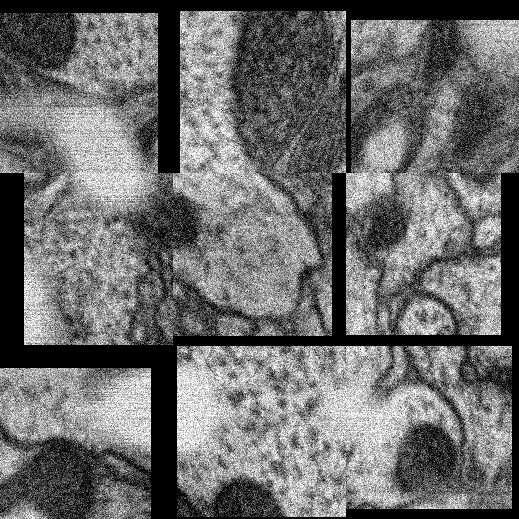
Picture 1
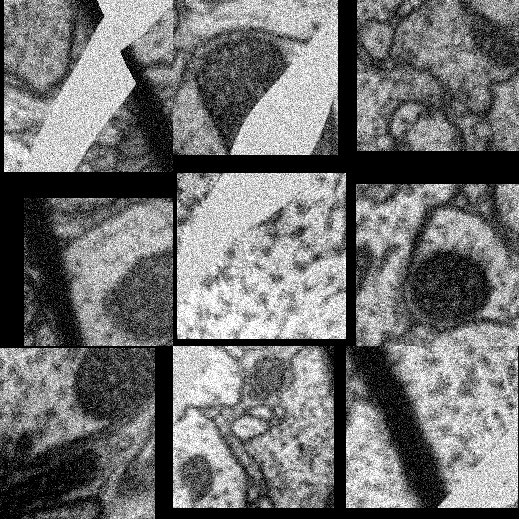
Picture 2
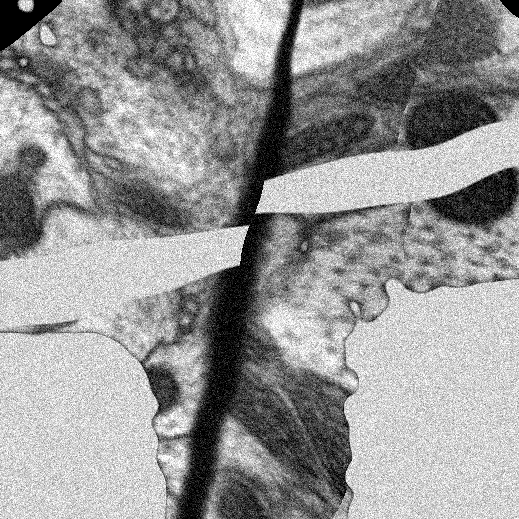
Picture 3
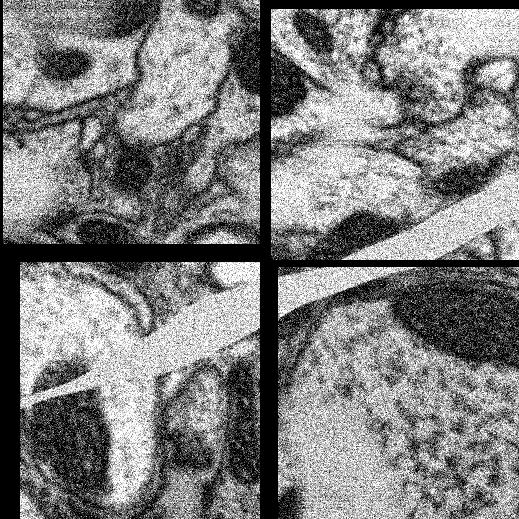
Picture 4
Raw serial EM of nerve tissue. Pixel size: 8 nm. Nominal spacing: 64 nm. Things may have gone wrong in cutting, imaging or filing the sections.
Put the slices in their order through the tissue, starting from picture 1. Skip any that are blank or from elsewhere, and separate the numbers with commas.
1, 3, 2, 4

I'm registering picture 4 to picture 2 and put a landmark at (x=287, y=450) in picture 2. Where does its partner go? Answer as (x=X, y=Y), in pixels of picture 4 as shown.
(x=56, y=159)

